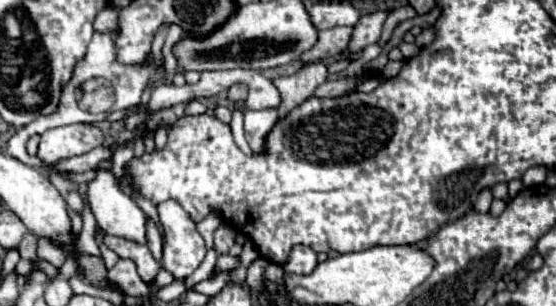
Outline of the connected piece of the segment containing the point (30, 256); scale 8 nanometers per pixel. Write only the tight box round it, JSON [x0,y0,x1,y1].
[17,232,39,262]

